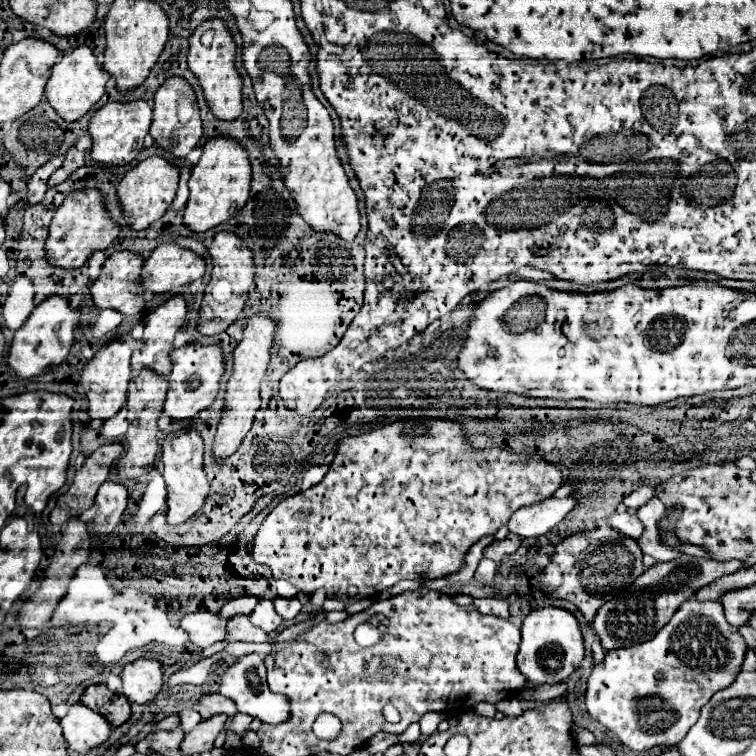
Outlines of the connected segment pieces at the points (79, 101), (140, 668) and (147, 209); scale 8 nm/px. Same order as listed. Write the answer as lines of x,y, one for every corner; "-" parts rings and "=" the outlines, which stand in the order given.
82,45
78,49
74,49
72,53
64,55
54,67
52,67
52,75
46,83
46,101
54,107
54,111
68,123
78,121
82,115
86,115
92,105
96,105
100,101
100,97
104,95
104,87
106,81
110,79
108,73
102,71
102,67
98,65
94,53
90,51
90,47
=
138,659
124,665
122,671
124,695
130,703
152,703
164,685
162,665
152,659
=
148,157
142,163
138,163
136,167
132,167
120,181
120,185
116,187
118,193
118,201
120,207
124,211
124,219
126,225
134,231
142,231
146,227
150,227
154,221
158,221
170,207
170,203
174,201
176,189
178,189
178,167
170,165
168,161
164,161
162,157

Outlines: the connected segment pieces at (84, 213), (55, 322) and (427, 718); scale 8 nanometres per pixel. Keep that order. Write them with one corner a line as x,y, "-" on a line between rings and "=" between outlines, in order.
80,189
70,193
64,203
56,209
52,223
48,227
48,239
46,239
46,259
52,267
60,269
78,269
82,267
88,257
96,251
106,251
112,241
118,237
120,229
118,225
108,217
108,211
104,209
102,195
98,189
=
52,295
44,303
40,303
32,315
24,321
24,325
14,333
10,351
8,351
8,367
20,379
30,379
44,373
50,367
60,365
74,343
74,329
78,325
80,311
72,309
68,299
=
428,713
420,719
420,731
422,735
432,735
438,729
438,723
444,719
444,713

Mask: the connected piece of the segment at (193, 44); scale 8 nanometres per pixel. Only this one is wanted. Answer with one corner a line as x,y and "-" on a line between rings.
212,19
206,21
196,29
190,37
190,51
188,51
188,69
198,77
200,87
204,91
206,103
216,119
220,121
234,121
242,113
242,77
234,67
236,45
232,35
228,33
224,21

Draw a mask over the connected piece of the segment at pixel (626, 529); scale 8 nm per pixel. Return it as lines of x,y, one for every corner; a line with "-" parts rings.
618,515
618,517
624,519
624,521
614,521
612,525
614,525
620,533
630,535
630,537
634,537
634,539
638,539
638,537
644,533
644,525
642,525
642,521
640,521
638,517
628,517
628,515

